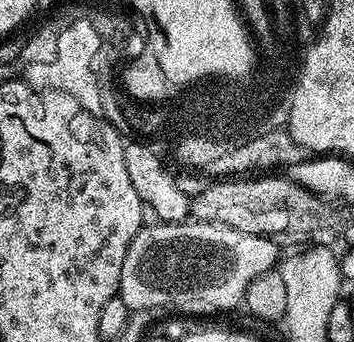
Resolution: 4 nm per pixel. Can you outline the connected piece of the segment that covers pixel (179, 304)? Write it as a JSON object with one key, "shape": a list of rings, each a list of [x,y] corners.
{"shape":[[[184,221],[149,225],[139,230],[137,237],[125,253],[125,265],[121,265],[121,281],[118,298],[125,301],[129,310],[162,309],[165,313],[178,313],[183,317],[195,315],[219,315],[231,311],[243,303],[251,282],[272,270],[280,262],[279,247],[274,238],[253,233],[241,233],[241,229],[229,229],[220,223]]]}

